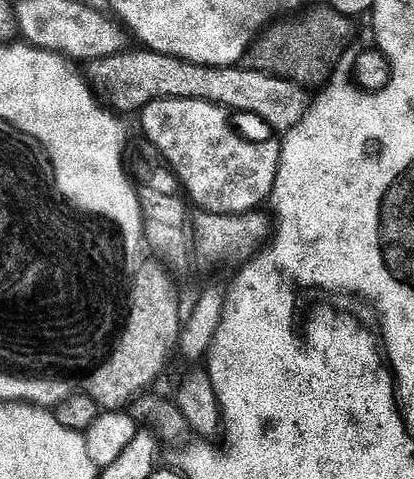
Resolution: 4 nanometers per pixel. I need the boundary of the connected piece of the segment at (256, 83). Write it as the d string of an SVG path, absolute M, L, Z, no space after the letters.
M138 49L135 53L125 51L109 58L100 60L101 75L97 83L93 85L94 94L116 114L139 113L148 104L157 99L196 99L197 101L209 101L218 107L227 108L228 112L244 111L247 115L256 115L259 119L271 123L275 119L275 103L279 106L279 115L287 119L291 115L291 91L292 88L286 82L280 81L273 75L263 71L247 70L242 65L234 67L206 67L200 63L190 63L184 59L178 59L172 55L161 54L150 49Z

